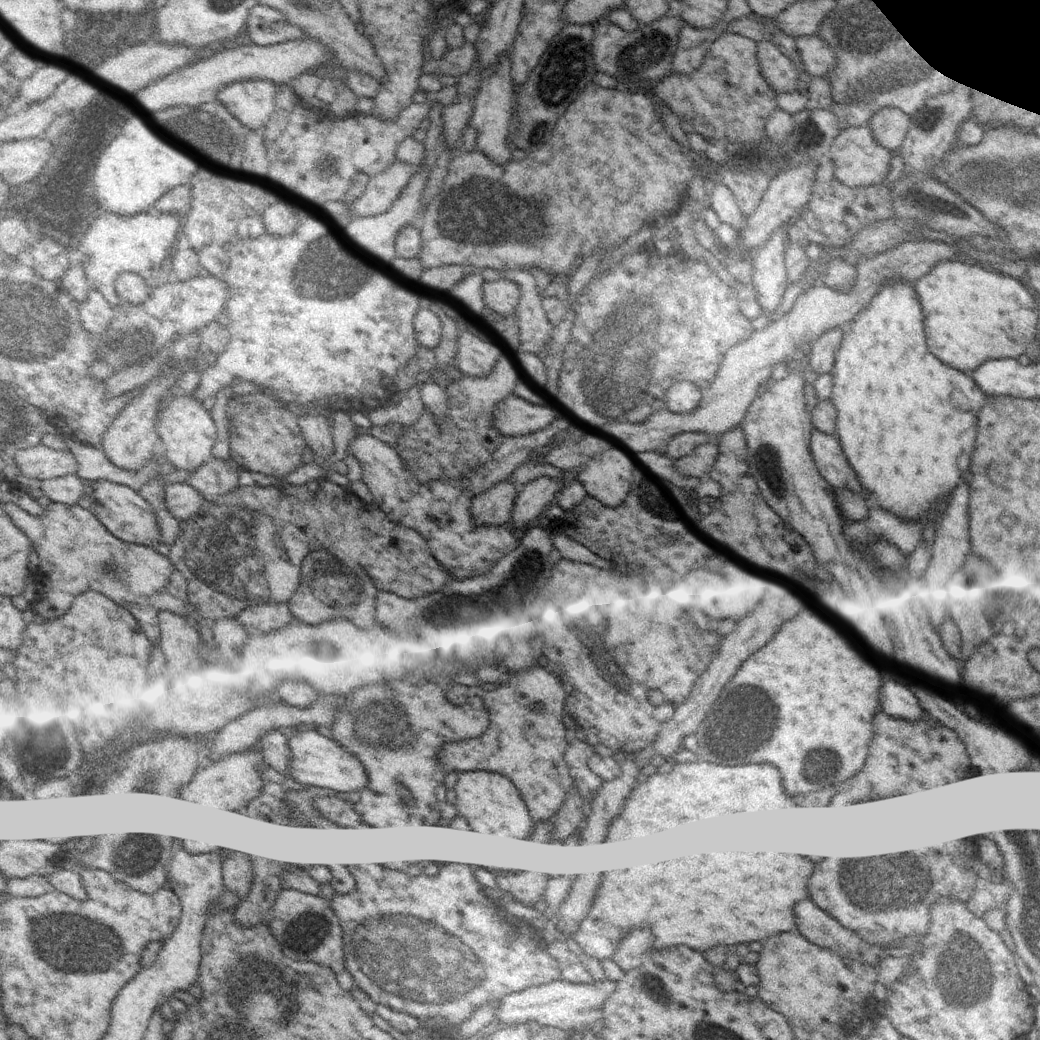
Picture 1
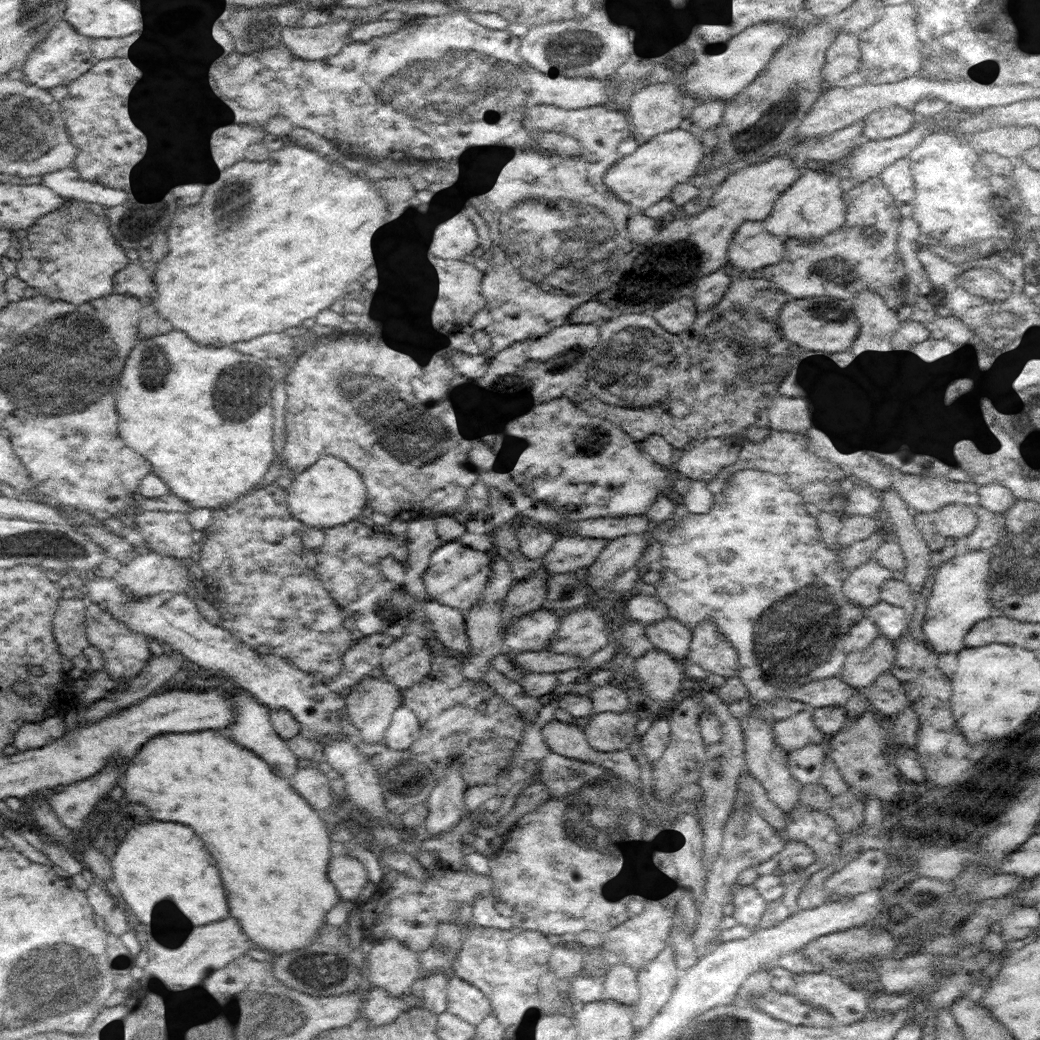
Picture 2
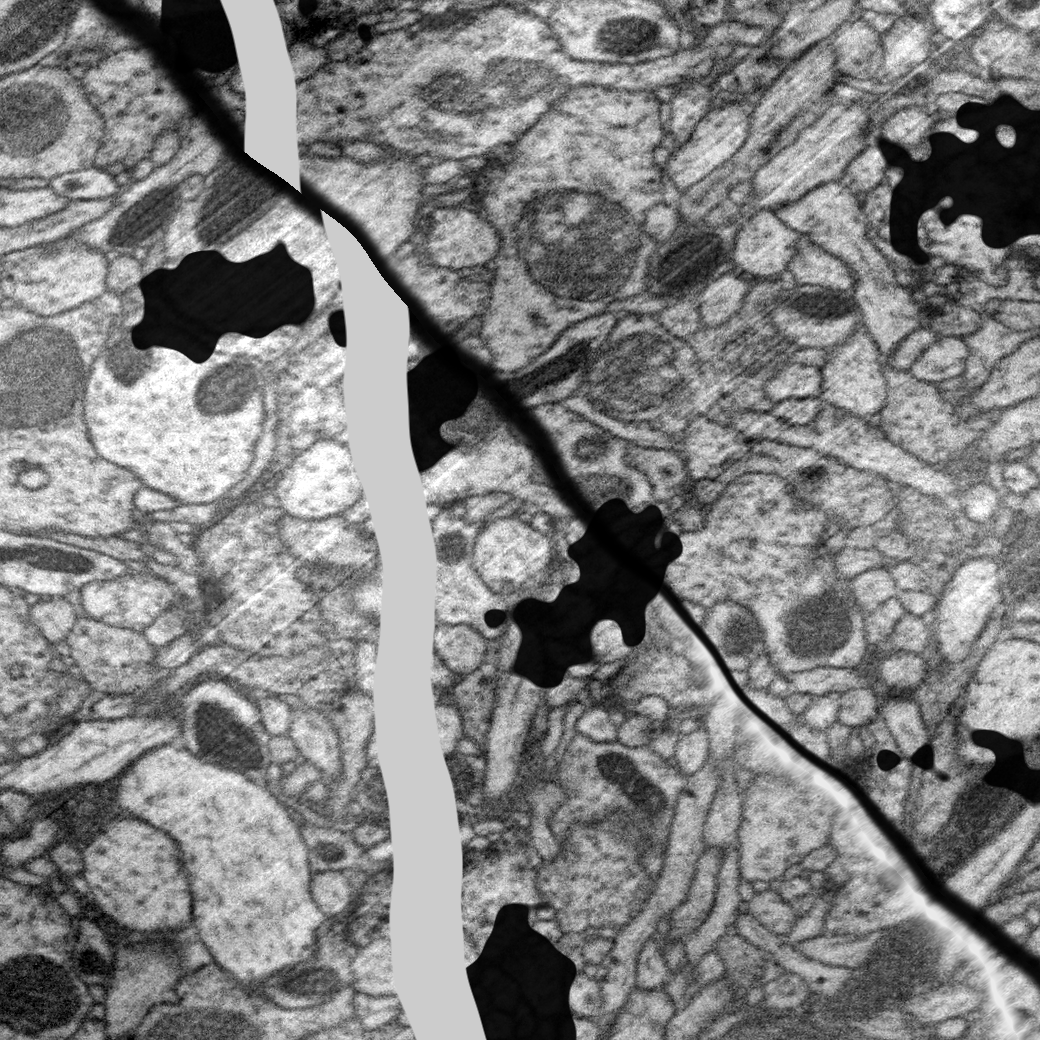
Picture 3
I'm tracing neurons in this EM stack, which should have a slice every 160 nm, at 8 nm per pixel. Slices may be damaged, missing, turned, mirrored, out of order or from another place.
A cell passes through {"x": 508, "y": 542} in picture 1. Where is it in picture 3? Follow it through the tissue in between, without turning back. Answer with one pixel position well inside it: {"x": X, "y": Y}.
{"x": 584, "y": 473}

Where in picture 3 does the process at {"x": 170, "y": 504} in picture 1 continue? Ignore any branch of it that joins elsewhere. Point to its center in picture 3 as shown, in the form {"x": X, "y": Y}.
{"x": 796, "y": 381}

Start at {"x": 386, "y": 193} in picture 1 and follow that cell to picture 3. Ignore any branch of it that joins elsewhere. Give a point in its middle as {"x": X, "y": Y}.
{"x": 822, "y": 713}

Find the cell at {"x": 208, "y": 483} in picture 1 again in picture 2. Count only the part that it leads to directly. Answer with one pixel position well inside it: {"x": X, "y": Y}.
{"x": 791, "y": 414}

